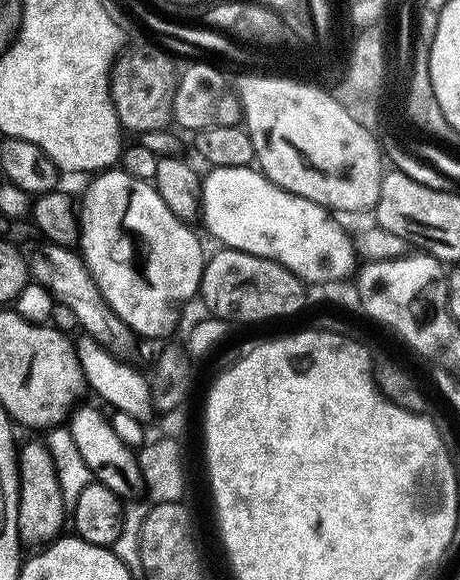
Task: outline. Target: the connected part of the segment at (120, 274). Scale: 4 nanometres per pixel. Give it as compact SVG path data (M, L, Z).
M107 169L91 179L94 180L82 199L83 207L82 203L80 207L80 247L86 267L110 308L133 329L134 334L158 339L180 323L186 302L199 294L204 266L202 243L186 228L189 226L164 205L153 182L132 177L121 169Z

